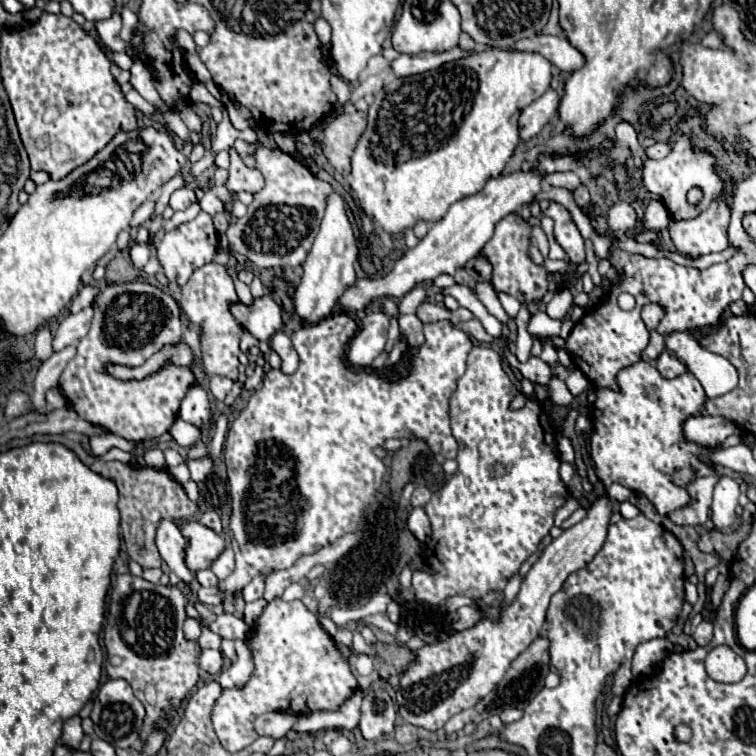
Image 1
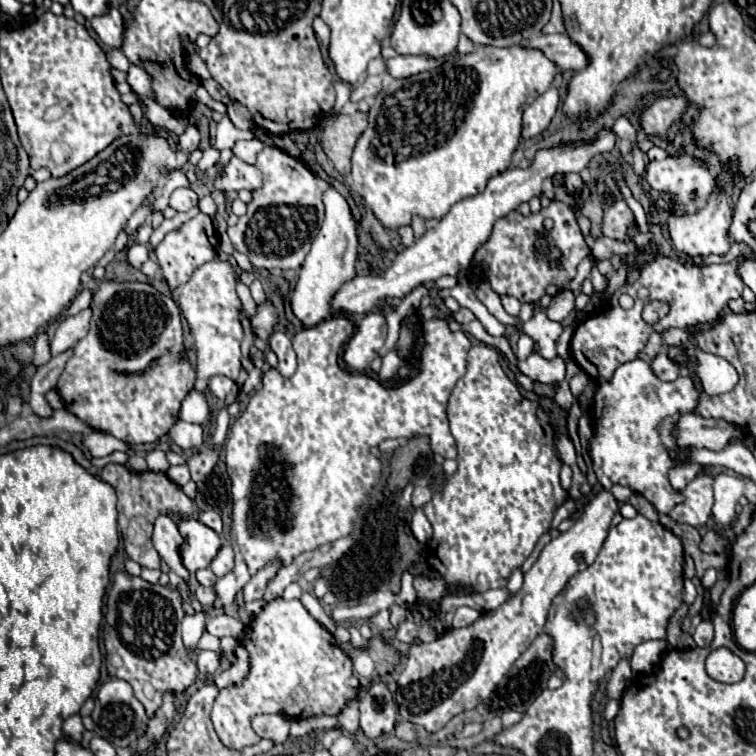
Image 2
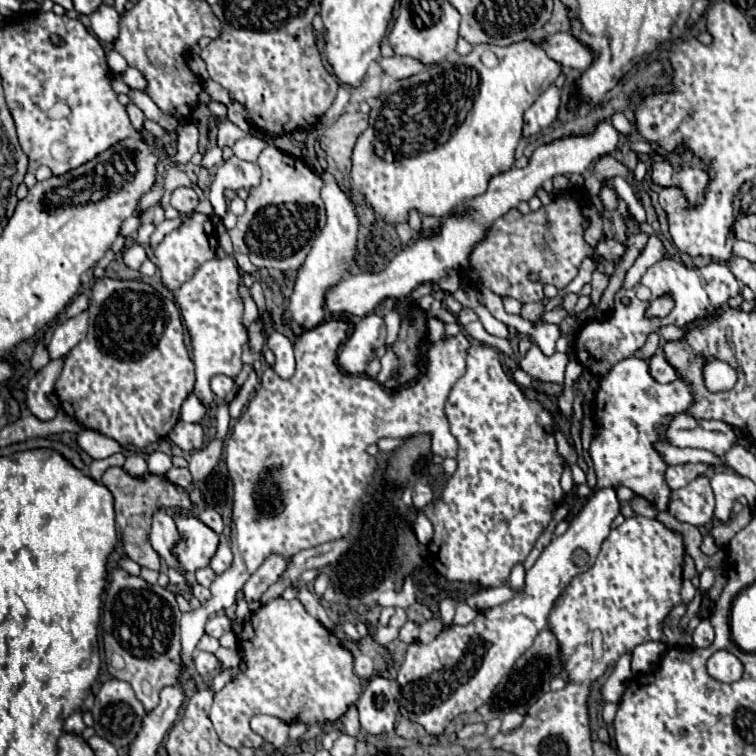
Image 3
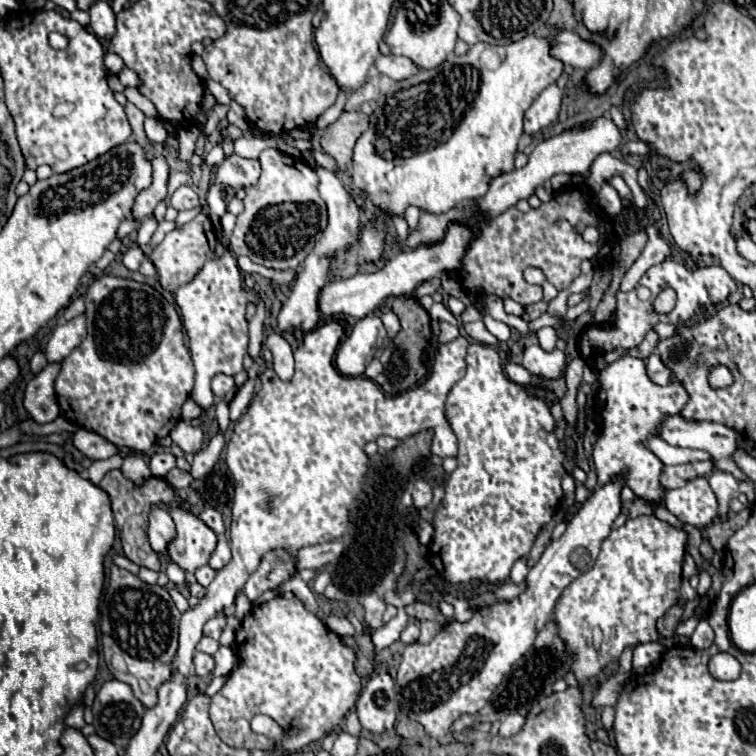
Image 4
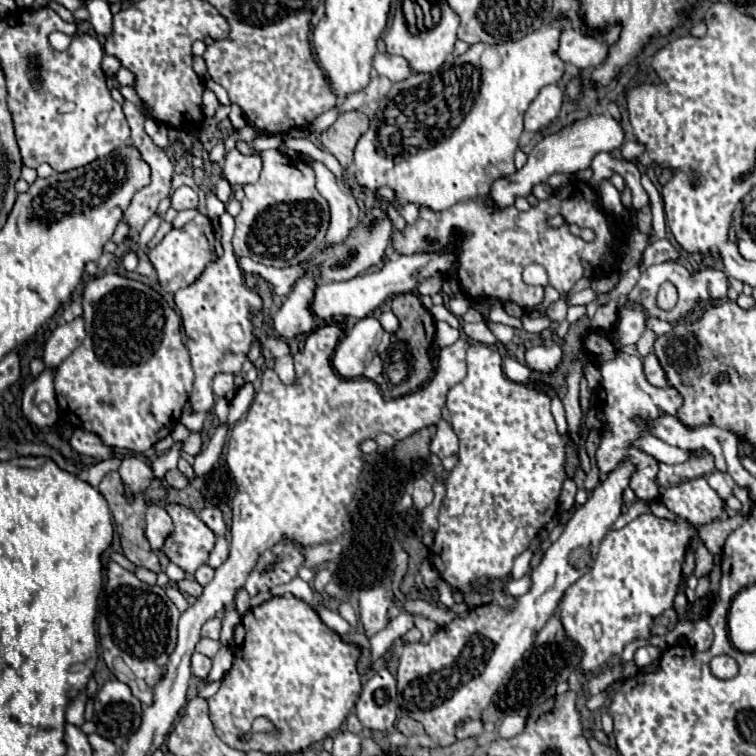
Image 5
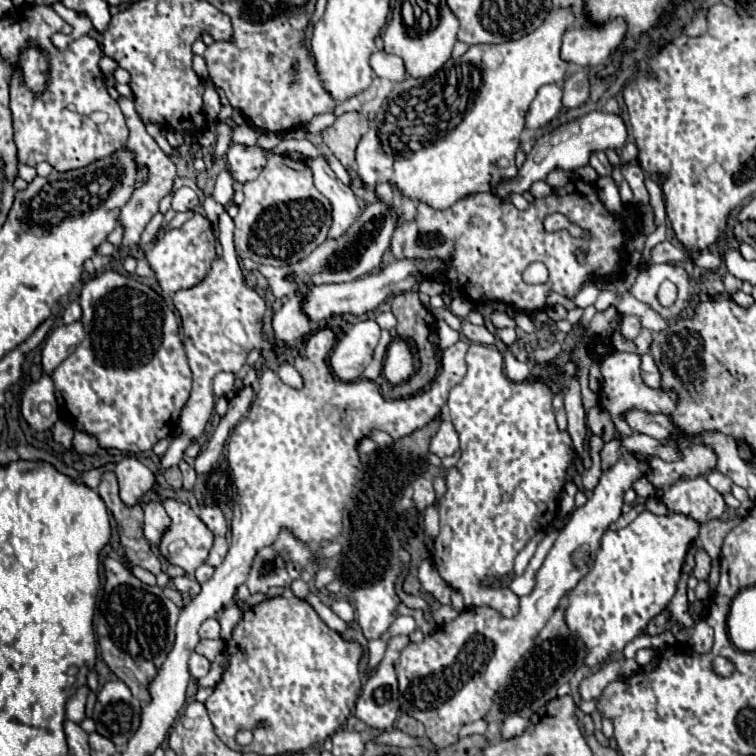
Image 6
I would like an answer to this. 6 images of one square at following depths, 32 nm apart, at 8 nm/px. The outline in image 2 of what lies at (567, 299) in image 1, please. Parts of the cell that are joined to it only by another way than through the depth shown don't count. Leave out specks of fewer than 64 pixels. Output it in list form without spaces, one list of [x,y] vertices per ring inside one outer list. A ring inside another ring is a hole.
[[[562,290],[552,298],[552,304],[546,310],[546,316],[554,322],[564,320],[570,312],[574,312],[574,294],[570,290]]]

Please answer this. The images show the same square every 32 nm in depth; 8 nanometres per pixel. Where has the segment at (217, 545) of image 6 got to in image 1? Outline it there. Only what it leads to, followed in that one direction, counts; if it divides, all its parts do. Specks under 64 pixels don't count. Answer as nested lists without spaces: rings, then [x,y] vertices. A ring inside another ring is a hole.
[[[226,546],[224,550],[222,550],[222,554],[212,562],[212,572],[222,580],[224,576],[228,576],[232,570],[234,570],[234,552],[232,552],[232,548],[230,546]]]

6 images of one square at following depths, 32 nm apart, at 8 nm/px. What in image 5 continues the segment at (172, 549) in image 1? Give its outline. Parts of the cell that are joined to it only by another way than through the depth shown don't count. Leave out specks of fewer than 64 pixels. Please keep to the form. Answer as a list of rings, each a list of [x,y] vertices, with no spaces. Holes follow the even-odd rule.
[[[152,502],[146,508],[146,538],[152,548],[162,548],[164,536],[172,530],[172,520],[160,502]]]

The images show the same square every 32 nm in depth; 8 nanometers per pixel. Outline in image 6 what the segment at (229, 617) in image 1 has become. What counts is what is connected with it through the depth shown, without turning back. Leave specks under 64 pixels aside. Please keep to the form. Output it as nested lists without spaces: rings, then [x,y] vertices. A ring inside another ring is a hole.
[[[214,618],[204,620],[202,626],[200,626],[200,630],[198,630],[200,638],[218,638],[218,634],[220,634],[220,624]]]

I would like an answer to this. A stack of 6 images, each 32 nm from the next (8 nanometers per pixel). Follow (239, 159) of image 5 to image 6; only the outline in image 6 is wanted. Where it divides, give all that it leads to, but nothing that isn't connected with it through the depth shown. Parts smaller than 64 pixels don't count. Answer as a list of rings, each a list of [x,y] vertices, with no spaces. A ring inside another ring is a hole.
[[[232,144],[226,152],[226,166],[232,170],[232,178],[240,184],[254,180],[266,166],[268,150],[254,144]]]

